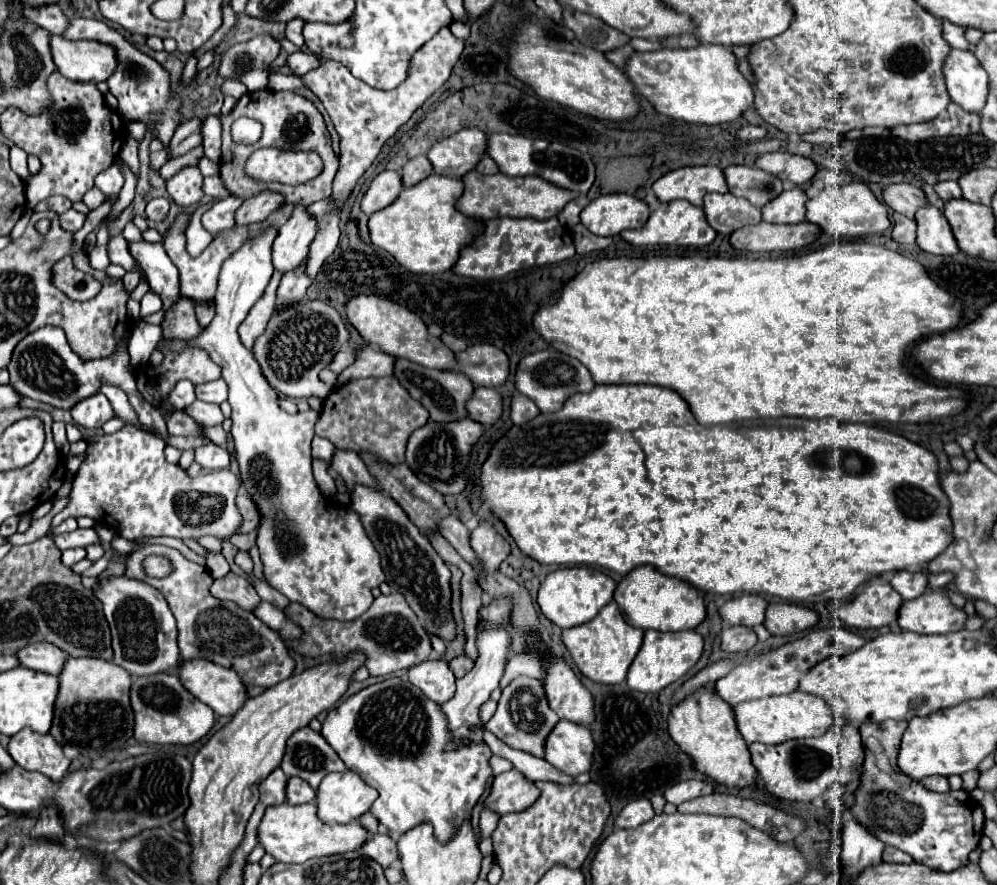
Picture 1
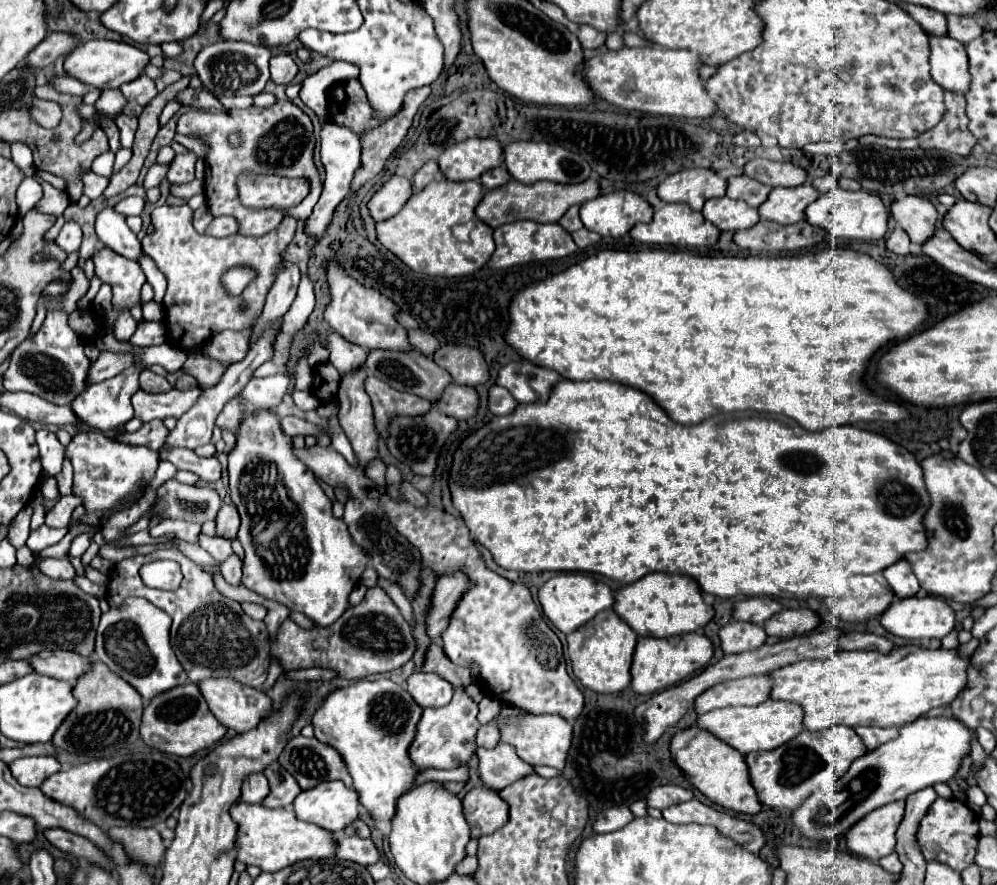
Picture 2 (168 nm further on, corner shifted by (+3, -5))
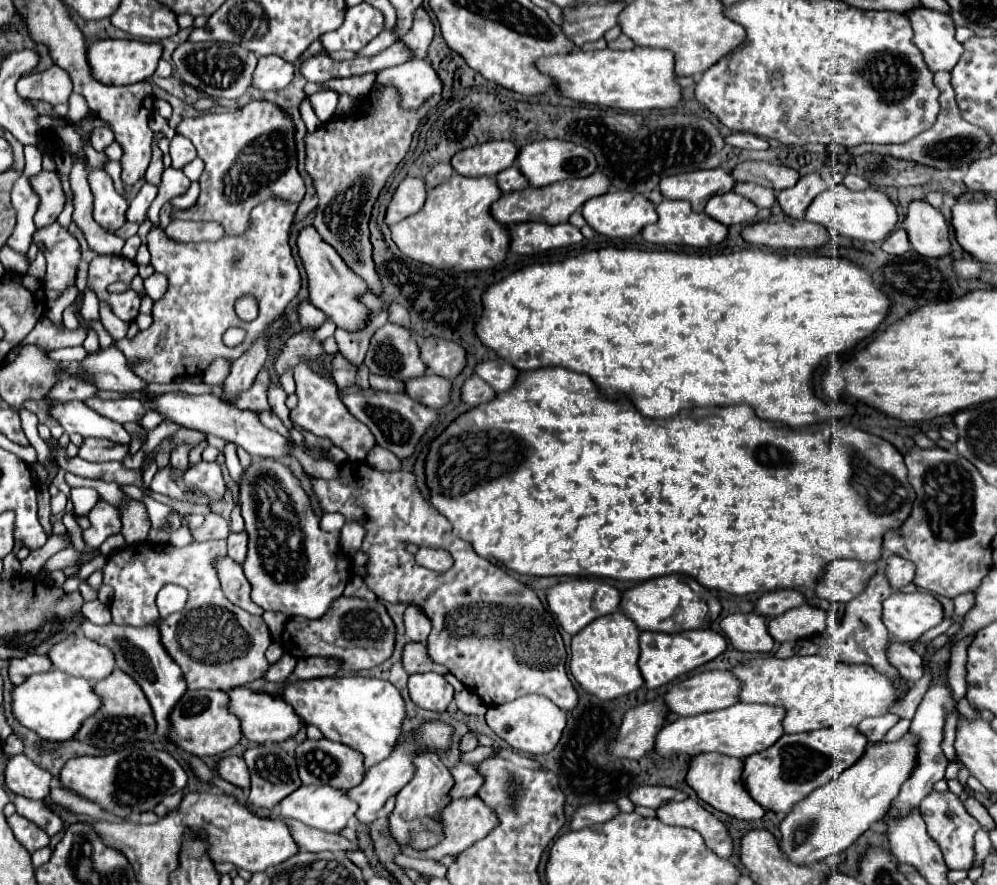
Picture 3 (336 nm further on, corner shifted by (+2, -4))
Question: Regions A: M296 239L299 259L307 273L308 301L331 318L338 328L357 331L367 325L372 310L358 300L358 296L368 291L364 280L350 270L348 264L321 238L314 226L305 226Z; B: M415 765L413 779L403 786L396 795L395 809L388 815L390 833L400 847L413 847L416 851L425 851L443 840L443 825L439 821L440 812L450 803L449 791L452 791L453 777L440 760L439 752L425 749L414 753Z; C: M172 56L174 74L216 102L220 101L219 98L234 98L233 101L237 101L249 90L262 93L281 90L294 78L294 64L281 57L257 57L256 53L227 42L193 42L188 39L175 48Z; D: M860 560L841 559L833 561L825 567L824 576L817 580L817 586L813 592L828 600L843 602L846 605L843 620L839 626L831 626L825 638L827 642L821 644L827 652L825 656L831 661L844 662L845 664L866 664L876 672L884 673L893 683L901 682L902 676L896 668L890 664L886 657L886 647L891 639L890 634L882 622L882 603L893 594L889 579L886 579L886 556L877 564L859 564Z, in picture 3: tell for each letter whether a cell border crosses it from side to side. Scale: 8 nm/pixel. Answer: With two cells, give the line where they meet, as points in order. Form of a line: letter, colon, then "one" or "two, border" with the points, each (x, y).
A: one
B: one
C: two, border (258, 57), (249, 84), (251, 89)
D: two, border (877, 568), (868, 578), (860, 593), (846, 605)

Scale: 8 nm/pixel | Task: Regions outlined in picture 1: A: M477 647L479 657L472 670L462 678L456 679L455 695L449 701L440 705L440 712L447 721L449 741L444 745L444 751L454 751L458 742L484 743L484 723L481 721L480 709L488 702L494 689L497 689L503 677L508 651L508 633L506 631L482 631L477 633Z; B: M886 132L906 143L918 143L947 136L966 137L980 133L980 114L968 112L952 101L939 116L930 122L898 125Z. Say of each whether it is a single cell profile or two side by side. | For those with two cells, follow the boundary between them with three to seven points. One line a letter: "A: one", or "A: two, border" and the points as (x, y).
A: one
B: one

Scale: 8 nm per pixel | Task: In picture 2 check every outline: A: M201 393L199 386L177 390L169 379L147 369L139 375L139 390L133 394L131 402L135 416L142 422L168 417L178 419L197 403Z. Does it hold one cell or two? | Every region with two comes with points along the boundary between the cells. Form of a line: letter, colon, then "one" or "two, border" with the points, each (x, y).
A: two, border (173, 388), (155, 393), (146, 392), (142, 388), (139, 389)

